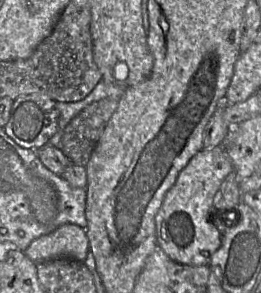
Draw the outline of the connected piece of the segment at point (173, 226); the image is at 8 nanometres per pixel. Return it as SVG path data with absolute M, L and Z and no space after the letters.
M223 145L212 149L203 148L179 173L175 184L168 190L156 215L158 246L174 261L186 265L209 265L211 256L222 243L222 234L211 221L214 198L224 179L233 171L232 161Z

